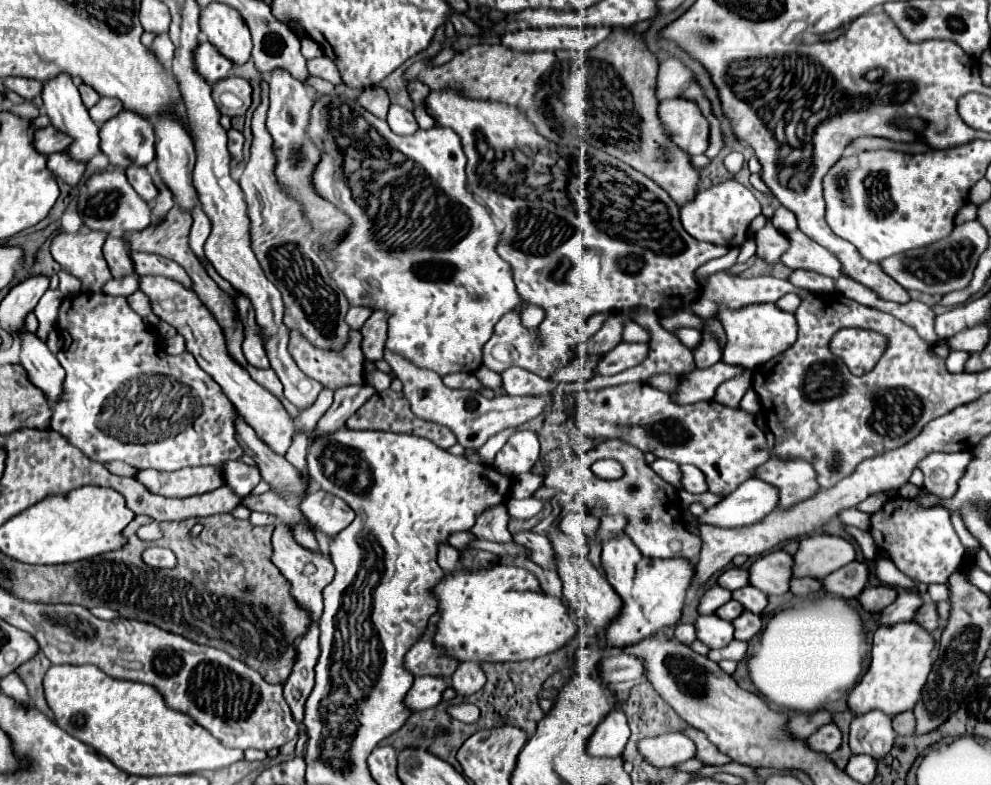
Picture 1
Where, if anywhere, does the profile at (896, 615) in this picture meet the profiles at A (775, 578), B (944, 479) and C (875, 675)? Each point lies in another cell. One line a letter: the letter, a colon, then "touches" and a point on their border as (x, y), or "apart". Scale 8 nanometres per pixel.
A: apart
B: apart
C: touches (896, 622)

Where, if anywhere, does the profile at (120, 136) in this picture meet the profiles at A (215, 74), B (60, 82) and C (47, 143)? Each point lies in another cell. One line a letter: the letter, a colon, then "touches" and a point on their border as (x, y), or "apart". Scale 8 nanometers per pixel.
A: apart
B: touches (99, 140)
C: apart

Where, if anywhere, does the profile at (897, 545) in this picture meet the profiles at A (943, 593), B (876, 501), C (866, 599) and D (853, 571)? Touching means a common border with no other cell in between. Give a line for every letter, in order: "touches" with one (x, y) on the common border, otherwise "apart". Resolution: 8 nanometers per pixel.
A: touches (937, 583)
B: touches (882, 507)
C: apart
D: apart

